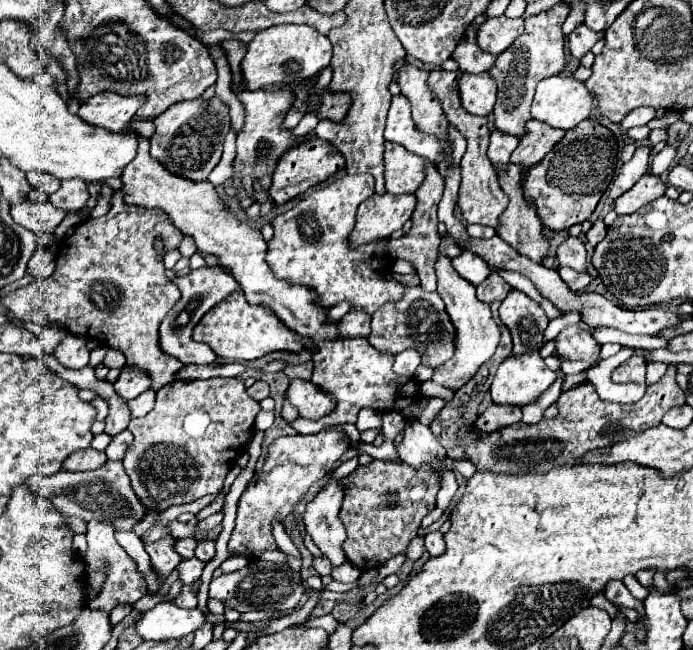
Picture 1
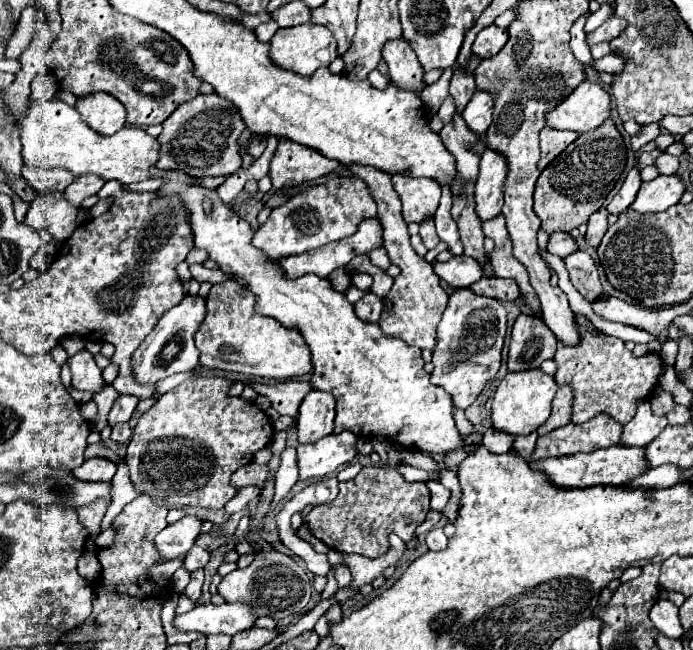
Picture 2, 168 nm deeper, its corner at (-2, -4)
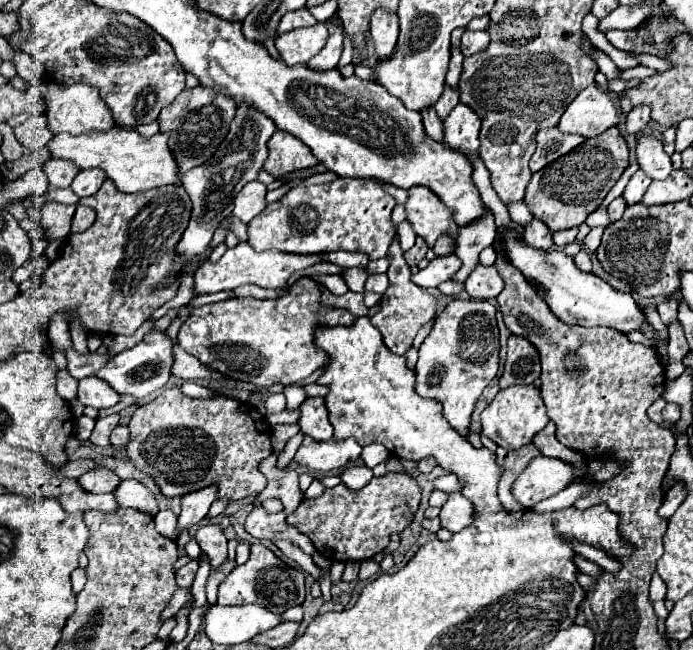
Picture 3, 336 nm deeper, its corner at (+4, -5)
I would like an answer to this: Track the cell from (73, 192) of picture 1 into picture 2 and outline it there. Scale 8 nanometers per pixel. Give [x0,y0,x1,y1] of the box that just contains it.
[64,173,106,207]

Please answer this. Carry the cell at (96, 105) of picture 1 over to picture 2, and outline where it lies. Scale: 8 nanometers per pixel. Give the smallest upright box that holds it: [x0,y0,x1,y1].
[76,93,126,135]

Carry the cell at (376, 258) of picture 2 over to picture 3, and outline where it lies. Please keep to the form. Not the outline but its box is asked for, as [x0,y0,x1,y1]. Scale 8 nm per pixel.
[326,252,370,268]

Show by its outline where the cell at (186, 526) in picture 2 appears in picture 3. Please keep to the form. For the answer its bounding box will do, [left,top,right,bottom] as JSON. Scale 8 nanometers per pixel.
[176,486,216,536]

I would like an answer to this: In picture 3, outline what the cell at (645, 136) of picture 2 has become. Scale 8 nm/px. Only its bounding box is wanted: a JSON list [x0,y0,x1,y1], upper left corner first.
[626,106,650,136]

